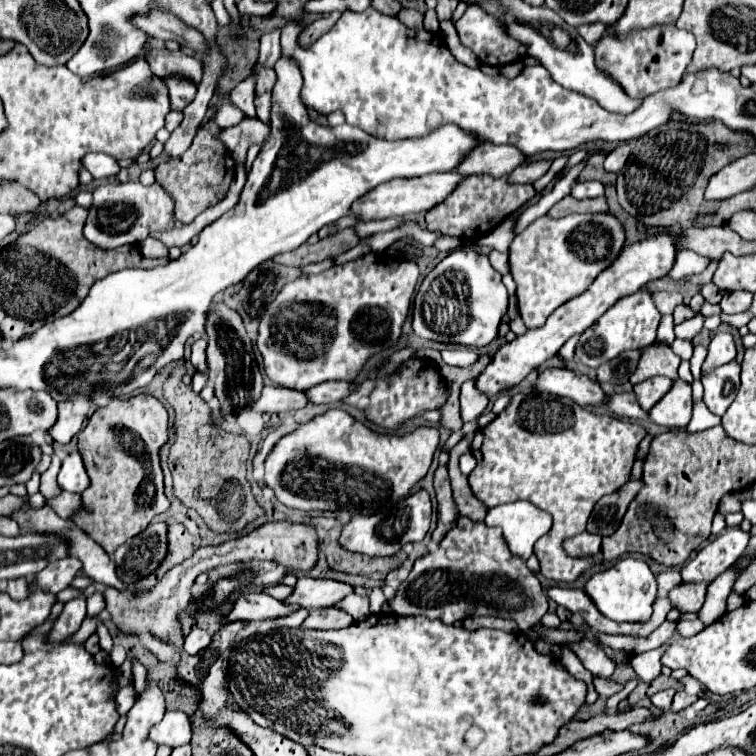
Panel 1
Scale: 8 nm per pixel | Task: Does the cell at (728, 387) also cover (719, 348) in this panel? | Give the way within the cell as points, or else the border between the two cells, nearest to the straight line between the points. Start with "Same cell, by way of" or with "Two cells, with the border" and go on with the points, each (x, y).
Two cells, with the border (704, 372), (709, 373), (710, 370), (718, 369), (718, 366), (726, 365), (728, 362), (733, 362), (735, 360)

